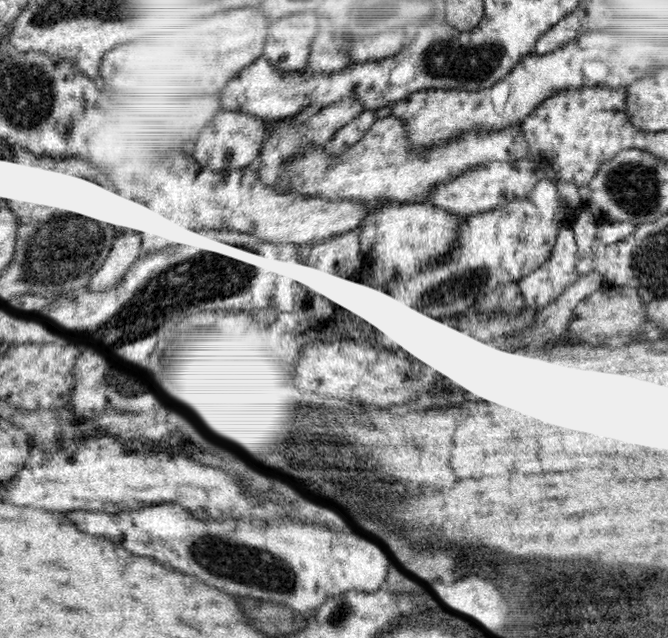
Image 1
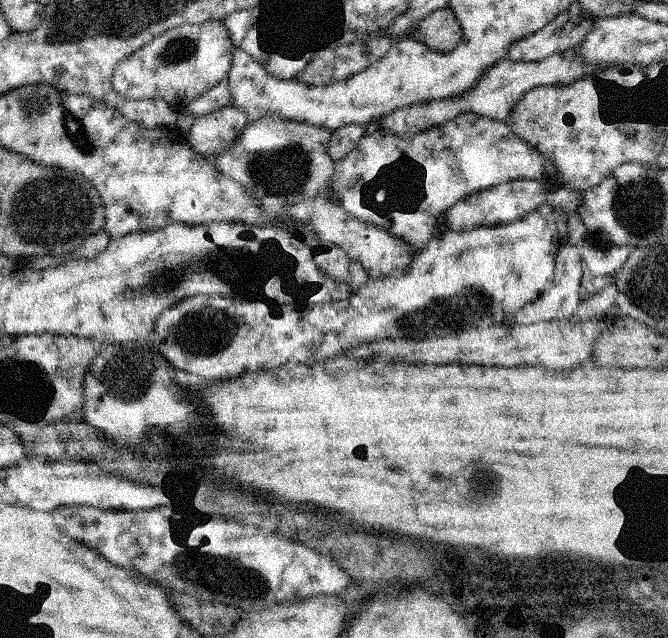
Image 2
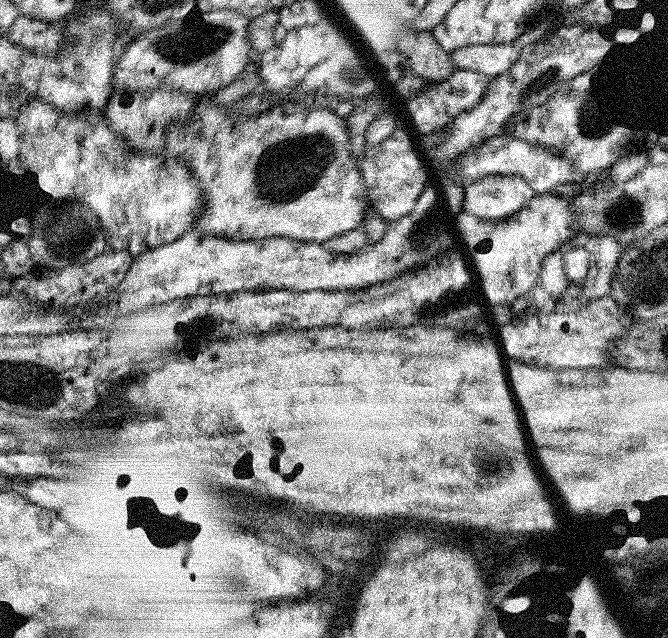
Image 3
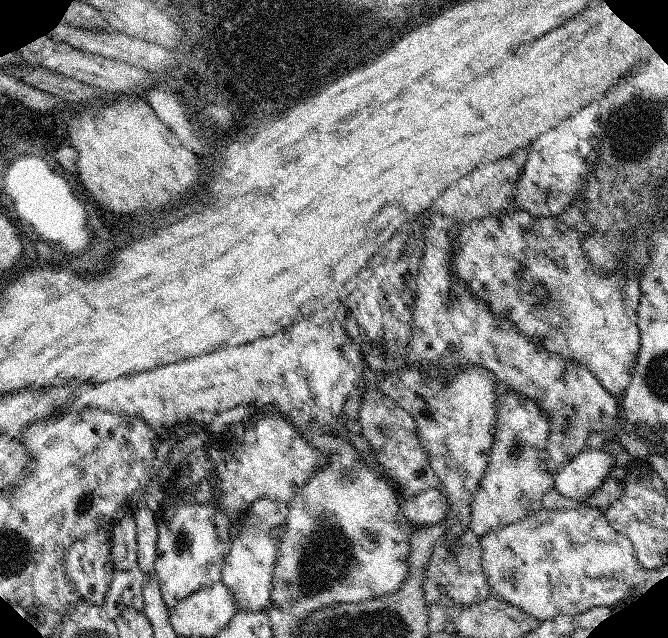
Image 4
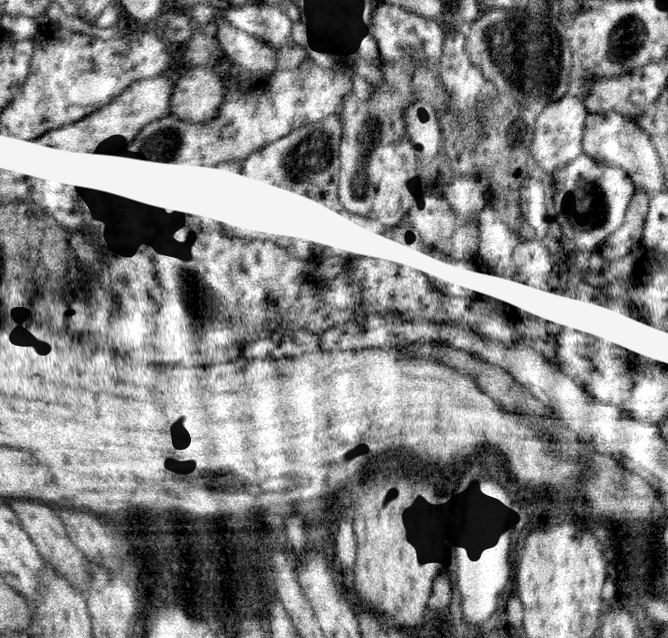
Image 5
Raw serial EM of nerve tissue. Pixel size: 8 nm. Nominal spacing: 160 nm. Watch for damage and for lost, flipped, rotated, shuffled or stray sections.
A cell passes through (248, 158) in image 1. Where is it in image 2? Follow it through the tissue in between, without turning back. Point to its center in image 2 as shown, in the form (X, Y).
(213, 132)

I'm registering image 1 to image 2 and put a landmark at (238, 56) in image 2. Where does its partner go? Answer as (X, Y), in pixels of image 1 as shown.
(252, 50)

